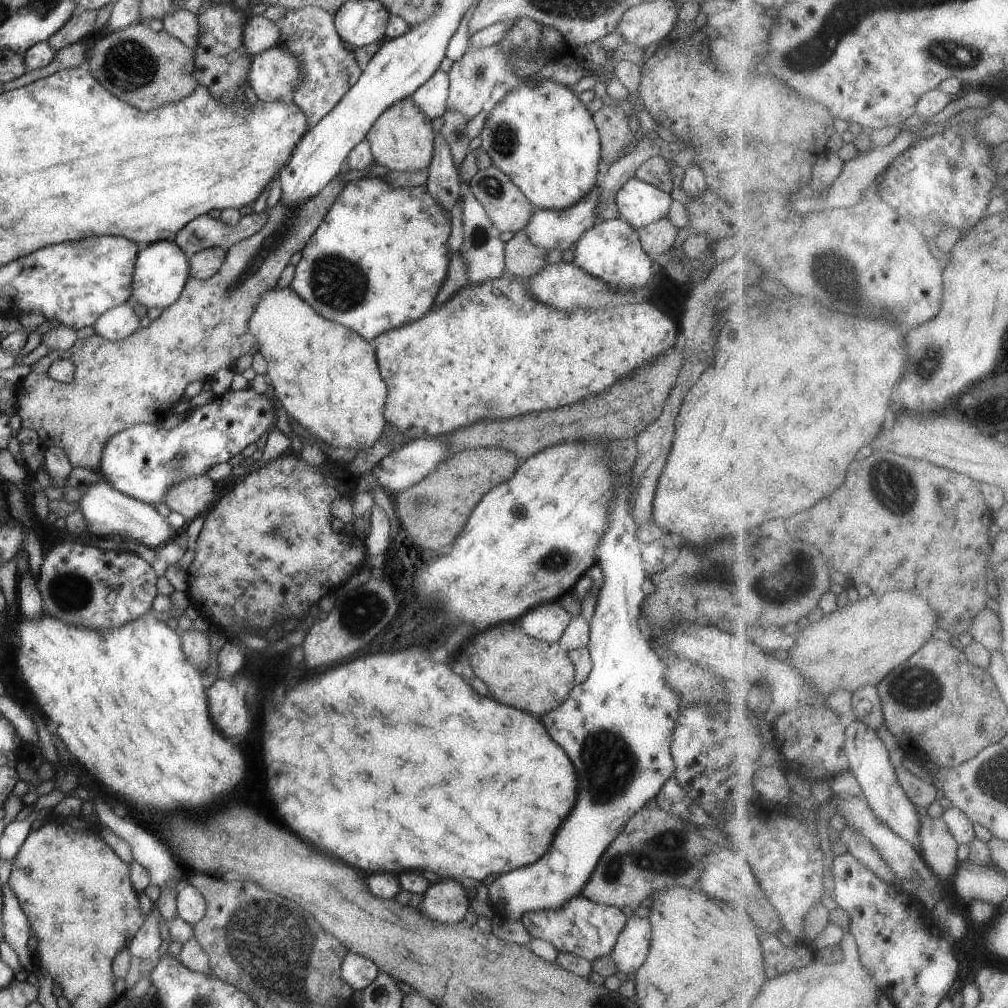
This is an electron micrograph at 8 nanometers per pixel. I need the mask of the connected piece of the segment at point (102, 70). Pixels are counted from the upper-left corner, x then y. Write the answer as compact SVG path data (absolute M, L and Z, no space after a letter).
M139 22L100 38L89 54L88 69L108 92L148 112L170 102L180 102L195 92L199 84L193 77L193 58L193 50L184 41L164 29L154 31L150 25Z

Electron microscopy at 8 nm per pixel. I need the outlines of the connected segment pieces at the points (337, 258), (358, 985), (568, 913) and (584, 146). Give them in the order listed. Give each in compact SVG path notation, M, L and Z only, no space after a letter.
M369 176L350 181L341 194L338 195L338 198L331 204L322 224L319 225L316 232L306 243L306 246L301 250L302 258L295 265L295 275L289 286L294 289L294 292L297 292L304 298L320 316L324 316L328 320L334 320L334 322L338 322L342 326L348 326L350 330L354 330L362 338L372 342L383 332L400 328L405 324L410 324L421 319L428 311L435 307L437 294L440 292L441 286L448 276L451 261L451 252L449 251L450 219L449 212L428 192L426 185L398 188L393 187L380 177Z
M347 953L341 964L341 977L354 992L364 990L379 975L379 968L368 958Z
M580 894L566 901L563 907L524 913L521 920L532 939L546 940L558 952L570 952L592 962L611 954L628 918L618 907L595 903Z
M528 78L514 81L509 86L505 96L498 101L488 113L484 127L476 143L480 144L482 152L486 153L491 158L492 164L498 166L504 174L510 177L510 180L524 193L524 196L528 198L536 209L562 210L568 208L570 205L576 204L576 202L582 200L582 197L586 196L596 186L598 162L600 162L601 159L601 140L599 137L599 130L593 119L593 114L590 113L587 106L580 101L580 97L576 96L568 85L562 85L553 79Z

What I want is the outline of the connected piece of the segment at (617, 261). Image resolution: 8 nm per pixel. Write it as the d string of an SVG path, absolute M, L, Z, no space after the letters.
M619 217L606 219L589 228L576 243L575 259L572 263L582 267L611 287L618 289L639 289L654 282L653 260L642 248L639 232Z

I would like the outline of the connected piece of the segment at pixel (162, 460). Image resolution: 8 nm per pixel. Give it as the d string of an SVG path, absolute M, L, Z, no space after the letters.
M252 387L239 391L230 389L223 395L215 396L210 404L192 408L179 427L167 429L162 424L140 423L115 434L104 447L98 472L118 492L153 506L163 502L170 485L189 476L204 475L210 467L230 460L248 444L260 440L274 426L276 413L273 402L265 393L259 394Z

